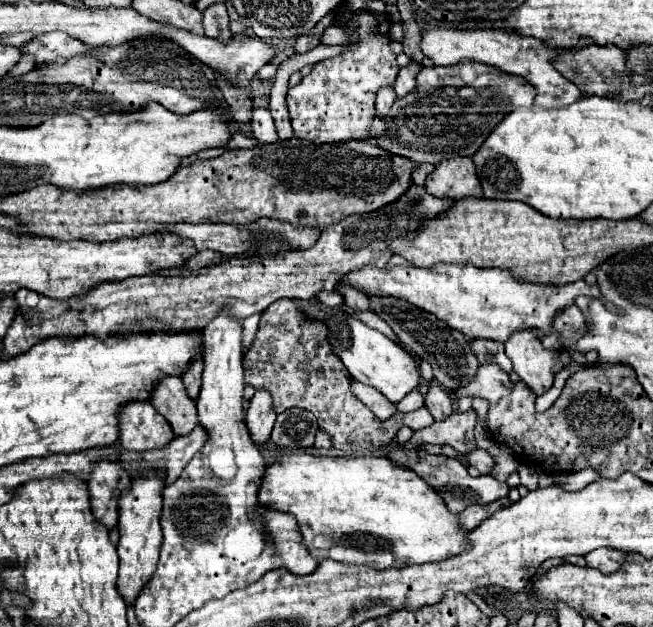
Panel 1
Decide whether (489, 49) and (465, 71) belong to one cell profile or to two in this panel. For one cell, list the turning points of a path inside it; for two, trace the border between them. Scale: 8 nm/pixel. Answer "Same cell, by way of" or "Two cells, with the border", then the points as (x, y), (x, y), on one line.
Two cells, with the border (435, 65), (450, 67), (464, 60), (473, 60), (474, 62), (494, 66), (494, 68), (506, 74), (523, 78), (531, 85)

